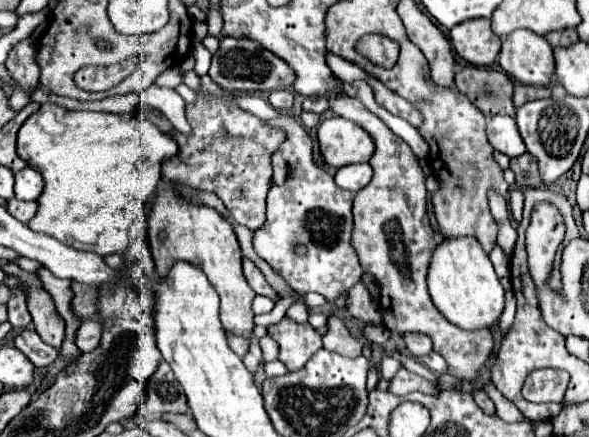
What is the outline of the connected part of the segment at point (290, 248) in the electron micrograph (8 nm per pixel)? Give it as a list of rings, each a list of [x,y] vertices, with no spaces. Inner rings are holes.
[[[288,114],[278,120],[266,122],[268,126],[280,128],[286,132],[286,140],[272,156],[272,188],[268,192],[268,206],[266,206],[266,222],[260,230],[254,232],[254,250],[260,258],[264,258],[276,274],[280,274],[296,292],[308,294],[318,292],[326,300],[334,302],[338,296],[346,294],[362,276],[360,260],[356,258],[356,250],[352,250],[352,200],[354,194],[342,190],[334,184],[334,178],[318,168],[312,160],[312,140],[306,130]],[[296,246],[306,246],[306,254],[298,254]]]

